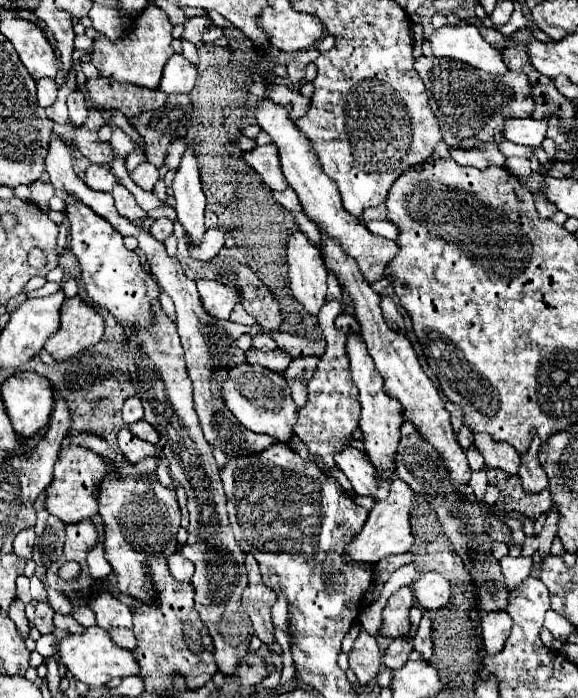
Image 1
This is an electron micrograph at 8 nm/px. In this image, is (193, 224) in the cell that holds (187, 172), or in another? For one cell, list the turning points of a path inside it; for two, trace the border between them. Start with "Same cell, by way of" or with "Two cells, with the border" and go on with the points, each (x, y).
Same cell, by way of (194, 214)

